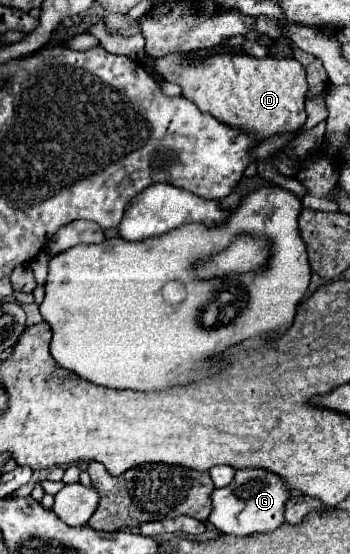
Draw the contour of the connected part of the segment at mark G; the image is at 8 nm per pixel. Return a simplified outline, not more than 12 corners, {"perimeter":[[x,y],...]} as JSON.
{"perimeter":[[260,468],[212,492],[208,520],[232,536],[284,524],[290,486]]}

